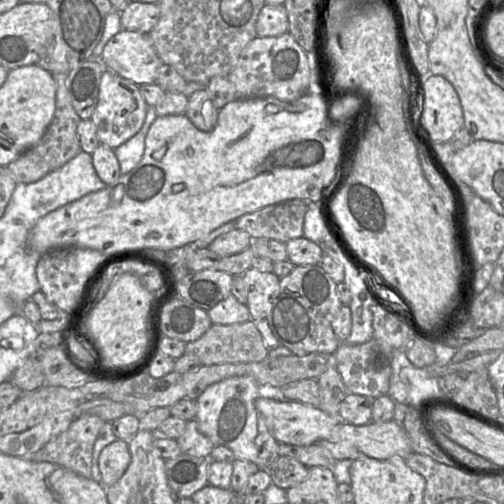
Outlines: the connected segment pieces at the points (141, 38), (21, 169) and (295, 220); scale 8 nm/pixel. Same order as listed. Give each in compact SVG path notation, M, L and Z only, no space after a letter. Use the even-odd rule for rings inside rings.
M122 29L104 46L100 61L104 67L137 85L156 83L156 73L163 64L149 33Z
M52 73L56 82L56 107L53 119L40 141L26 150L6 167L18 184L34 183L47 174L59 169L73 159L82 149L77 133L81 118L74 110L66 88L68 73Z
M292 199L240 216L235 220L235 228L247 232L253 239L274 239L286 243L303 237L307 210L307 201Z

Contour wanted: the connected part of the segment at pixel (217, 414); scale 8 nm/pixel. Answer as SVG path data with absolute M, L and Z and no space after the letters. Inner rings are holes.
M250 377L226 378L208 386L196 402L198 405L195 420L199 431L208 437L214 446L225 446L235 455L235 459L247 460L260 468L260 458L255 445L258 435L258 413L255 400L259 397L259 385Z

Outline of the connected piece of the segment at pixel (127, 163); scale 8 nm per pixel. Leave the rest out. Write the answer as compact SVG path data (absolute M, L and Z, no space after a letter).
M149 106L141 129L125 143L114 149L120 165L121 174L127 174L141 161L145 151L146 135L157 118L154 106Z

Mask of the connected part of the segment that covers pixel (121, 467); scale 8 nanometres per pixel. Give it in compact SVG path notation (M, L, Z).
M116 439L105 446L98 457L98 468L104 487L115 484L125 473L131 462L128 442Z

